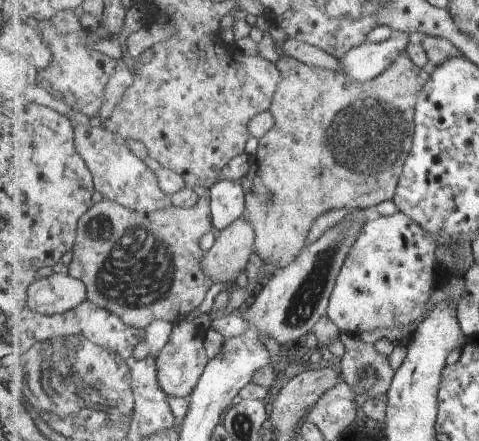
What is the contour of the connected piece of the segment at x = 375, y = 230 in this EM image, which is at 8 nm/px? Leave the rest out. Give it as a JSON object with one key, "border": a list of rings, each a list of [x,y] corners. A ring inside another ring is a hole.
{"border":[[[405,213],[368,221],[339,273],[328,317],[354,336],[377,328],[421,325],[432,310],[427,303],[436,288],[437,245],[435,235]]]}

